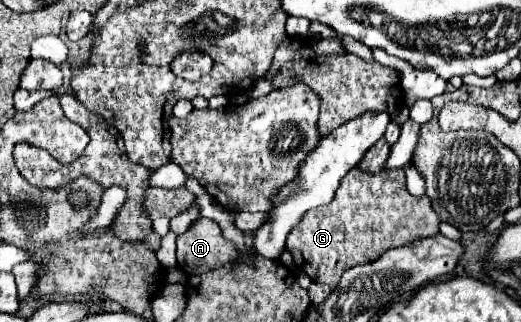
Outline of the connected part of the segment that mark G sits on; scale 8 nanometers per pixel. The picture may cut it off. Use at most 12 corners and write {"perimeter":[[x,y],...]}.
{"perimeter":[[401,168],[347,172],[289,232],[295,264],[345,270],[439,234]]}

